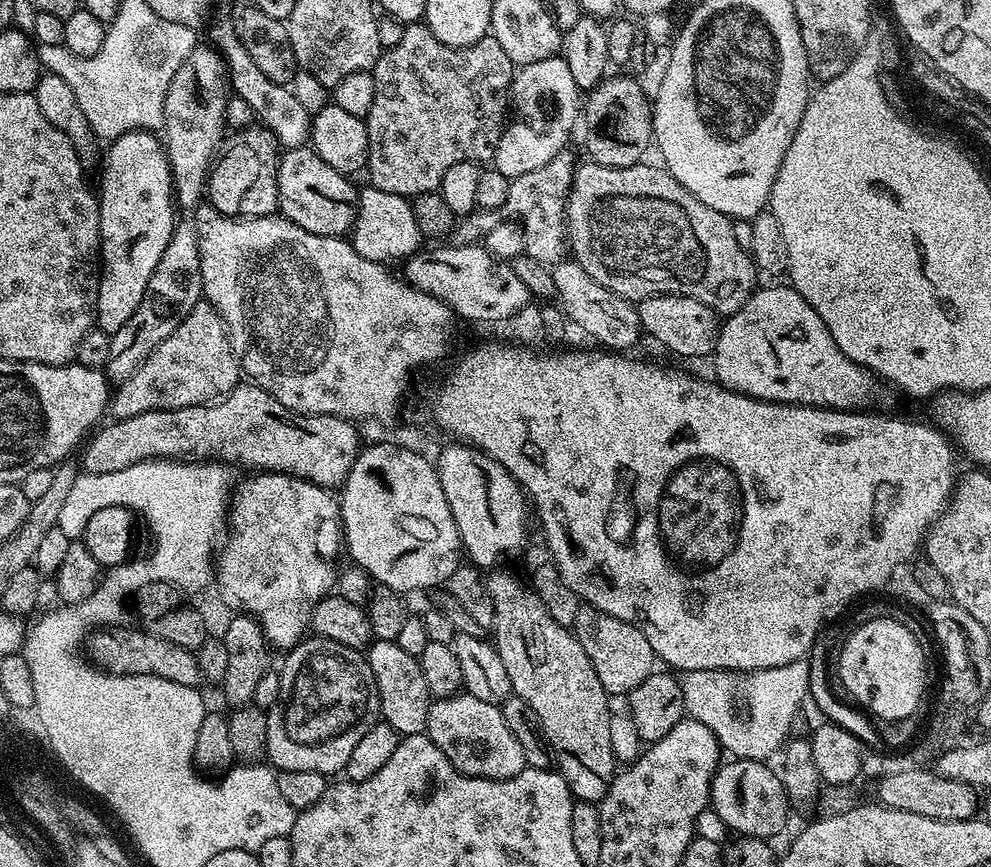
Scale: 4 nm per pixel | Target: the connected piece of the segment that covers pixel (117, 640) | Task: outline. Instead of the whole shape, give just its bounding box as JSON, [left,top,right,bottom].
[88,626,202,688]

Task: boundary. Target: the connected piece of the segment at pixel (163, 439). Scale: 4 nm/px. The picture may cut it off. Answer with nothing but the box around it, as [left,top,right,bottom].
[82,382,362,490]

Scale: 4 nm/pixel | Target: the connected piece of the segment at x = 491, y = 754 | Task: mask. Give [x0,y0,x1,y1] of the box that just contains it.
[425,691,526,780]

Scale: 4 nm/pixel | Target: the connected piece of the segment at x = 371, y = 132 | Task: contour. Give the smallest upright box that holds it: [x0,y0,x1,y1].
[366,22,514,198]

